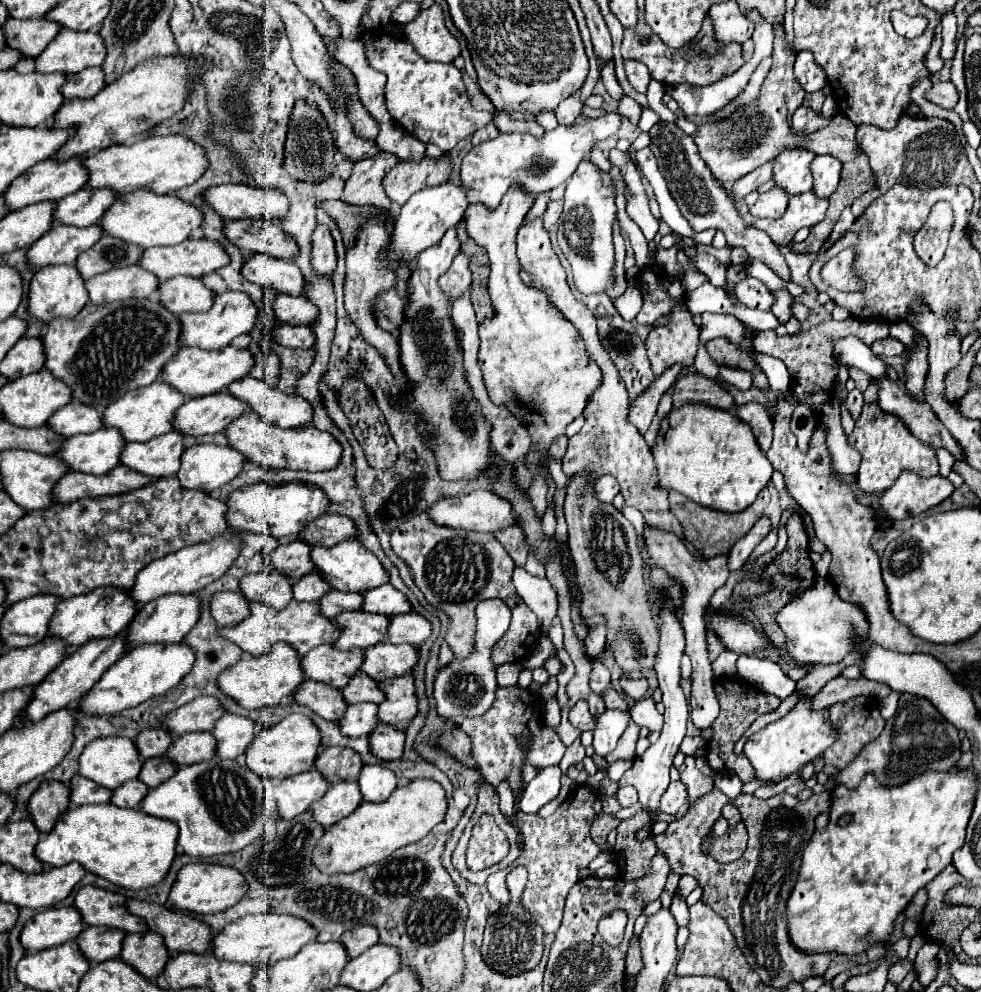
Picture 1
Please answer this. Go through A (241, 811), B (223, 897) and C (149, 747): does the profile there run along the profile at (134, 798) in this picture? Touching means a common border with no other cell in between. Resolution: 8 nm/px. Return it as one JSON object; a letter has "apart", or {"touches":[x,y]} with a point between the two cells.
{"A":{"touches":[143,798]},"B":"apart","C":"apart"}

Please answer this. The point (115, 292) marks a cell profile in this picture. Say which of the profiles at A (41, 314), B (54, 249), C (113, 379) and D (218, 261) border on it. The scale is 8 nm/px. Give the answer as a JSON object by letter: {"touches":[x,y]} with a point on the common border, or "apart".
{"A":{"touches":[87,291]},"B":"apart","C":{"touches":[122,299]},"D":{"touches":[148,271]}}

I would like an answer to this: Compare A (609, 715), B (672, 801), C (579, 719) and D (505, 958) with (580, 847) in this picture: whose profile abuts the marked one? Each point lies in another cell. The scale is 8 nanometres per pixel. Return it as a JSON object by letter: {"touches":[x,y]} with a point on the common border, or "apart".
{"A":"apart","B":"apart","C":"apart","D":{"touches":[522,895]}}

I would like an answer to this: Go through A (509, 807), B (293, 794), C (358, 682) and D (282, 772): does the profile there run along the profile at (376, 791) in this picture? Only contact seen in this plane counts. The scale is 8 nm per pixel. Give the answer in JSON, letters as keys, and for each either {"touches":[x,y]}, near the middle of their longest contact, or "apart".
{"A":"apart","B":"apart","C":"apart","D":"apart"}

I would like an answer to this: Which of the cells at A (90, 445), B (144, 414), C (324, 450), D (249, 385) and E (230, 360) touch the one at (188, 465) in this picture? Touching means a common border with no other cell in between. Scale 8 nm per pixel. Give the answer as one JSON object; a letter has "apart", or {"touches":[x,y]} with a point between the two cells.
{"A":"apart","B":"apart","C":{"touches":[237,451]},"D":"apart","E":"apart"}

